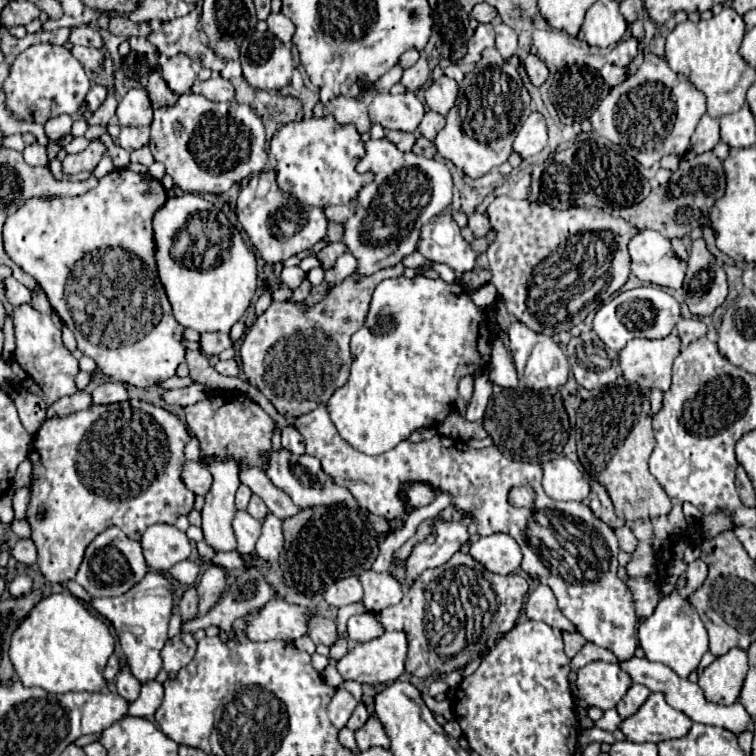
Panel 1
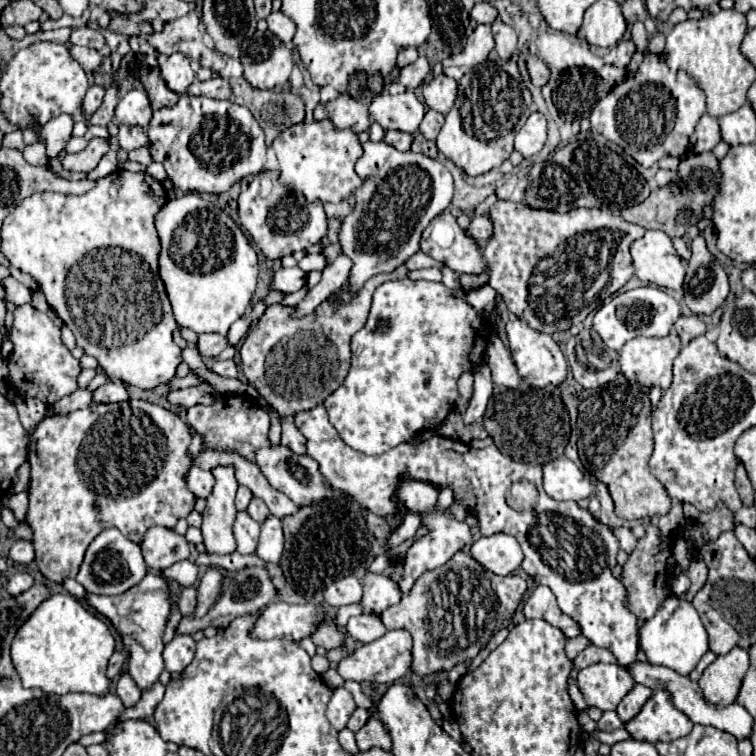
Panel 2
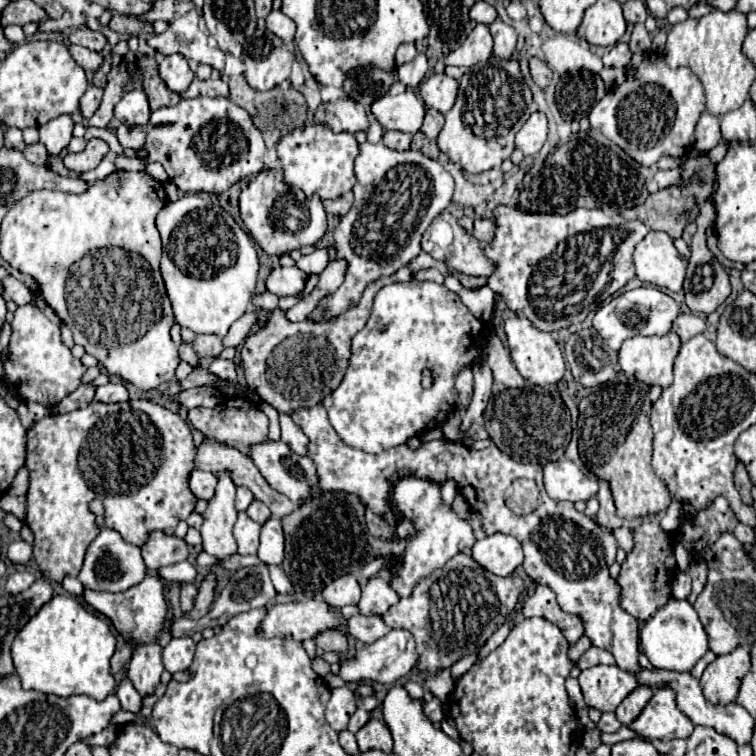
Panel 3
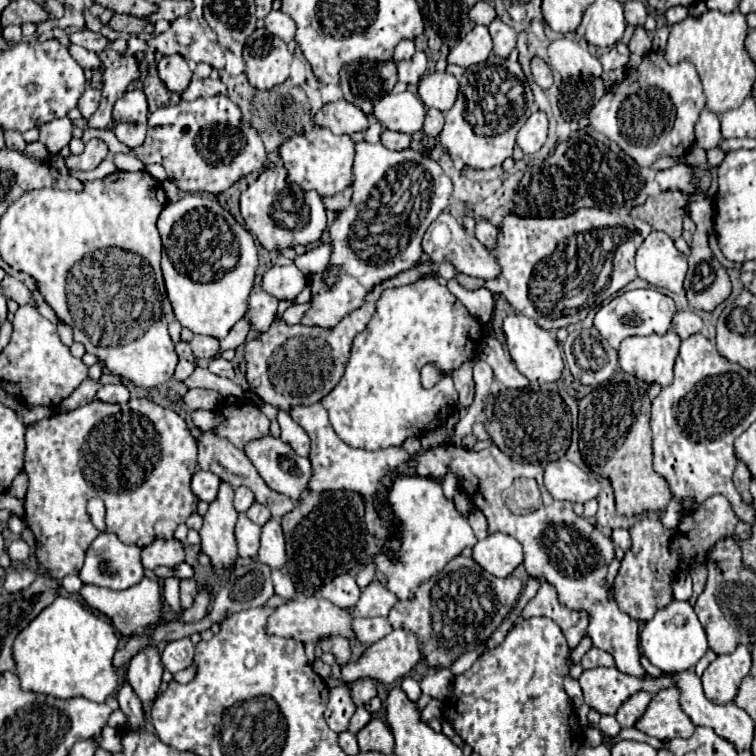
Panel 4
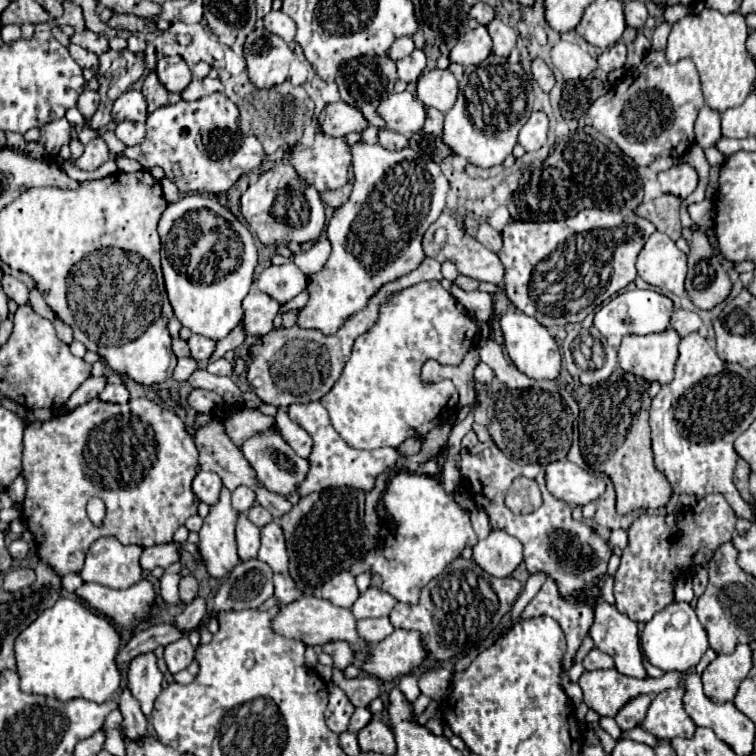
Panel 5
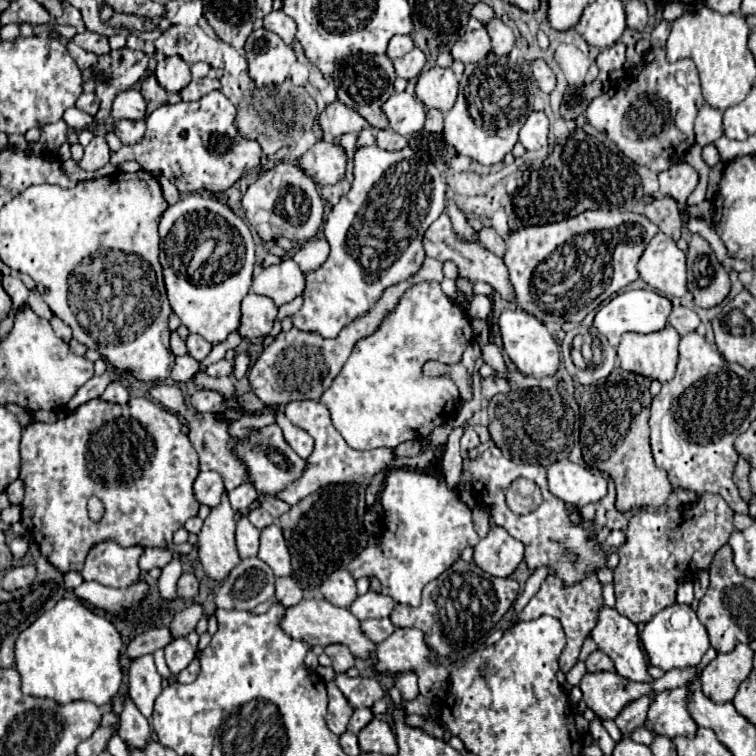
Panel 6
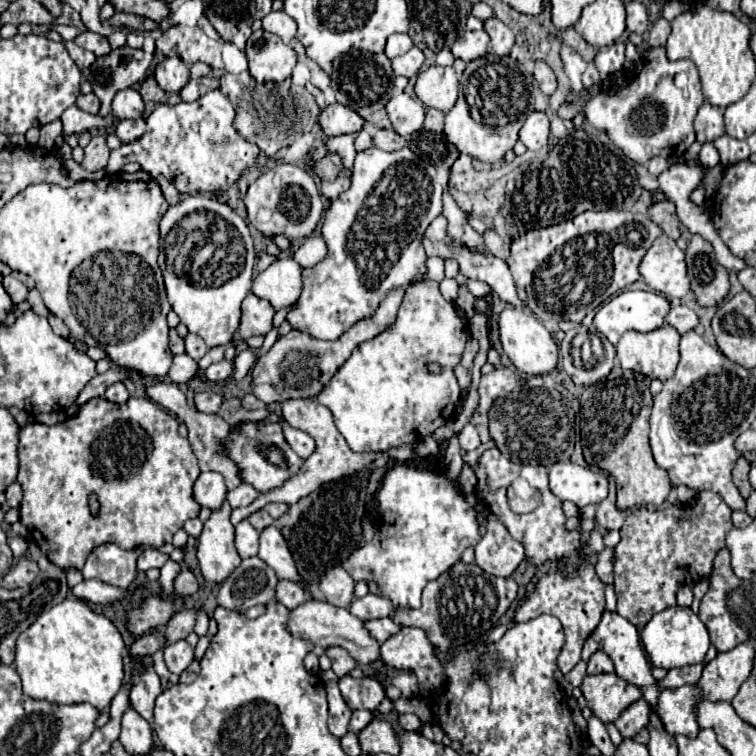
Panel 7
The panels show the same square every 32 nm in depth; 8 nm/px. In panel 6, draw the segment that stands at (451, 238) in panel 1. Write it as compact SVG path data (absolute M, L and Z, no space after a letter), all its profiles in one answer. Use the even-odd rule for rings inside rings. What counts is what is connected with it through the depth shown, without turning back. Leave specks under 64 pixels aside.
M446 212L426 230L426 234L424 234L424 250L426 250L426 256L432 256L432 258L436 258L436 260L440 260L440 262L452 260L452 262L458 266L460 276L470 278L472 282L488 282L488 284L494 286L494 290L496 290L498 294L502 294L502 298L506 298L506 300L510 300L510 302L514 300L514 296L512 296L512 286L510 286L510 282L508 282L508 270L506 270L502 258L498 258L496 254L488 252L488 250L486 250L482 244L478 244L478 242L468 242L468 240L462 242L462 240L456 236L456 232L454 232L454 228L452 228L452 222L450 222L450 218L448 218Z

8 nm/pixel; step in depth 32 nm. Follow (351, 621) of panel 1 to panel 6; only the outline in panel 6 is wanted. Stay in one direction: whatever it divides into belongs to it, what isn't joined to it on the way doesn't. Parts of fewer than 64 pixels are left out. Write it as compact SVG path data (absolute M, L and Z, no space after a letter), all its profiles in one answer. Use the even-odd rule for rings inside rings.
M378 618L378 620L362 620L360 630L364 632L364 636L368 636L368 640L380 644L396 630L396 626L390 622L390 618Z

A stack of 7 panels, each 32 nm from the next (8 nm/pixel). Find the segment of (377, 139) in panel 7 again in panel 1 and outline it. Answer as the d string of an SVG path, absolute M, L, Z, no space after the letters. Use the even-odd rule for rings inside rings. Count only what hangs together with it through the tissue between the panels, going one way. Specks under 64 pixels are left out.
M386 132L386 138L390 142L394 142L398 146L398 150L402 150L402 152L410 152L416 142L416 136L408 134L408 132Z

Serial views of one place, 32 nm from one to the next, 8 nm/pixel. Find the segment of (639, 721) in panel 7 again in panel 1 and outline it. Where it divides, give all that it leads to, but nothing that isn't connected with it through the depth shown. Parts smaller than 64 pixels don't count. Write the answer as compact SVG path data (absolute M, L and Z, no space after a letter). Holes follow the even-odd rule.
M632 684L632 686L628 688L628 692L624 694L624 698L622 698L622 700L618 702L618 706L616 706L620 718L632 716L632 714L646 702L648 696L650 696L650 690L648 690L648 688L644 688L642 684Z

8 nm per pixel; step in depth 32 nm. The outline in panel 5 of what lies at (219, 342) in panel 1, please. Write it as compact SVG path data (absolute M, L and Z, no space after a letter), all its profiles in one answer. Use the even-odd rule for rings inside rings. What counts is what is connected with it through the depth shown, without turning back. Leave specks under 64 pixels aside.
M194 334L194 336L188 340L188 346L190 346L190 350L192 350L192 358L194 358L194 360L208 360L208 358L214 354L216 342L214 342L214 340L208 340L206 336Z

